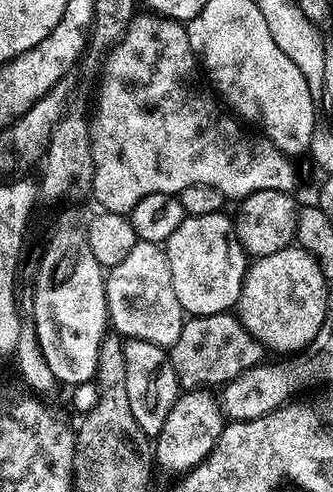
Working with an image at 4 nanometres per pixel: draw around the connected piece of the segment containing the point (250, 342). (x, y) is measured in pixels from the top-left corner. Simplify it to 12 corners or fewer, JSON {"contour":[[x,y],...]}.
{"contour":[[234,313],[188,317],[169,348],[180,387],[224,387],[265,347]]}

